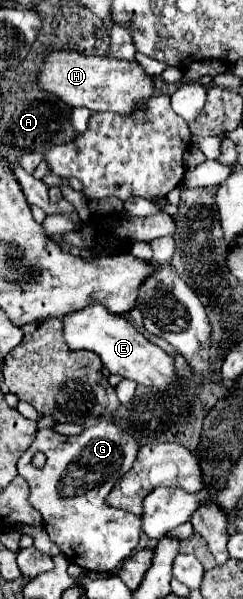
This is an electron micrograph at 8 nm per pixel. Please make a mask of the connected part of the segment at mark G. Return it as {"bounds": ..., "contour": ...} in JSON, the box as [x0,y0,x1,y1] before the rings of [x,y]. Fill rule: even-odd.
{"bounds":[17,421,141,573],"contour":[[[101,421],[95,427],[89,427],[73,437],[53,433],[51,429],[39,429],[31,447],[21,455],[17,467],[19,475],[29,483],[29,503],[43,515],[43,529],[69,559],[69,563],[75,563],[85,571],[95,573],[115,571],[137,547],[141,535],[141,517],[123,517],[123,511],[107,505],[107,495],[111,493],[115,483],[133,467],[137,459],[137,449],[139,443],[131,435],[119,431],[117,425],[113,425],[111,421]],[[37,451],[47,455],[47,463],[43,469],[35,469],[31,465],[31,457]]]}

